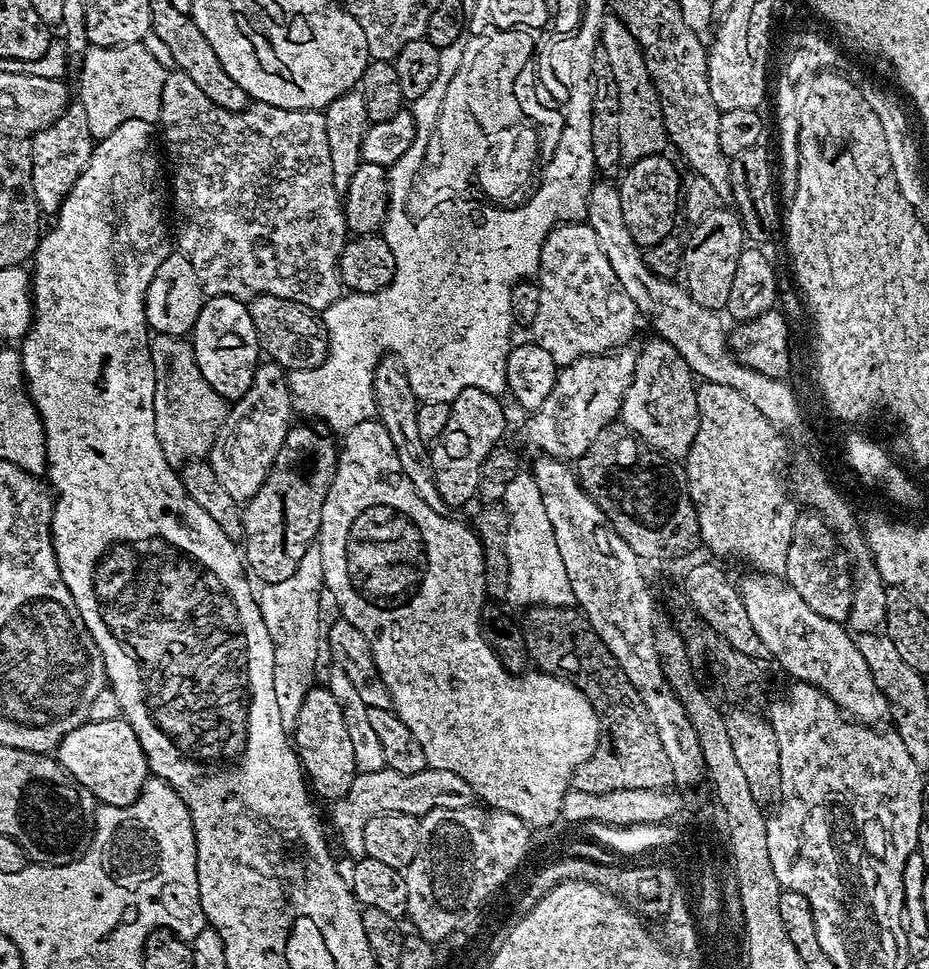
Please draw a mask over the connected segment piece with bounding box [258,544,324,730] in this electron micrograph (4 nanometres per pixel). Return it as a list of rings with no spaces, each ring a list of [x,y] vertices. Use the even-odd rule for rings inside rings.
[[[318,544],[308,547],[295,566],[295,573],[286,583],[263,585],[258,592],[264,624],[275,645],[275,704],[286,729],[293,729],[305,694],[313,687],[318,656],[322,654],[322,624],[320,628],[320,594],[324,592],[322,552]]]

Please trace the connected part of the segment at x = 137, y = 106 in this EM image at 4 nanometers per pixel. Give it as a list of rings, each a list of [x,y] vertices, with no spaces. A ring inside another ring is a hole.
[[[143,43],[120,44],[117,48],[89,47],[82,56],[84,65],[81,66],[82,88],[78,99],[86,108],[89,129],[94,134],[107,134],[118,130],[122,122],[131,120],[145,120],[155,125],[159,121],[160,113],[156,110],[156,100],[162,102],[162,87],[160,87],[160,70],[156,68],[158,60],[144,48]]]

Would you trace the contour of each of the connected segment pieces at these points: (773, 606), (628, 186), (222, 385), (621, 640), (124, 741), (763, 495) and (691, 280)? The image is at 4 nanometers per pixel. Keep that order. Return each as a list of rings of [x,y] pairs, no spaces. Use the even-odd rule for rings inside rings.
[[[756,579],[760,580],[739,581],[738,589],[747,617],[773,661],[780,663],[793,676],[793,681],[812,684],[831,700],[877,700],[877,704],[861,706],[859,719],[872,726],[879,725],[879,720],[889,715],[888,702],[882,690],[878,690],[870,666],[866,666],[866,658],[858,654],[849,629],[843,623],[836,623],[810,610],[798,591],[783,579]]]
[[[657,154],[635,161],[624,181],[618,184],[625,226],[641,249],[662,242],[674,232],[672,227],[676,224],[676,212],[678,216],[678,205],[682,200],[682,180],[680,182],[679,172],[666,157]]]
[[[210,296],[198,314],[198,322],[190,333],[190,347],[198,370],[206,382],[225,401],[235,402],[250,390],[252,379],[262,360],[260,343],[250,322],[248,305],[234,296]]]
[[[546,455],[539,459],[536,465],[531,465],[530,471],[541,490],[558,551],[572,583],[573,599],[610,654],[622,666],[626,678],[650,710],[653,721],[656,708],[652,708],[652,704],[676,704],[679,700],[664,676],[657,652],[656,612],[647,577],[636,580],[642,561],[630,546],[626,546],[626,542],[622,542],[600,507],[581,490],[575,471],[565,461]],[[632,664],[636,664],[636,668],[632,668]]]
[[[123,718],[110,722],[88,720],[79,724],[60,739],[58,759],[73,780],[86,786],[86,790],[90,790],[100,804],[110,806],[130,806],[150,775],[142,746],[128,721]]]
[[[724,386],[720,388],[720,392],[716,392],[716,388],[706,388],[704,392],[696,389],[696,405],[698,408],[704,408],[704,424],[698,422],[698,433],[694,434],[694,442],[688,448],[688,455],[683,457],[682,467],[684,473],[688,476],[688,496],[692,500],[692,504],[696,508],[696,517],[698,518],[698,526],[700,527],[700,539],[703,547],[708,547],[716,556],[733,556],[736,560],[745,560],[752,568],[757,568],[760,574],[780,574],[784,571],[784,559],[790,550],[790,538],[792,537],[792,527],[798,515],[797,505],[793,498],[786,491],[785,485],[780,485],[776,481],[776,460],[786,454],[786,440],[782,437],[778,440],[772,440],[772,429],[776,426],[770,421],[764,424],[764,419],[760,420],[760,416],[756,416],[758,407],[748,408],[748,404],[744,404],[744,399],[740,400],[740,395],[736,396],[737,390],[728,392],[730,387]]]
[[[721,206],[706,214],[691,229],[693,232],[689,234],[684,244],[682,280],[688,296],[698,306],[714,313],[728,307],[730,285],[734,283],[734,269],[738,266],[738,254],[742,254],[746,246],[744,223],[731,207],[727,207]]]

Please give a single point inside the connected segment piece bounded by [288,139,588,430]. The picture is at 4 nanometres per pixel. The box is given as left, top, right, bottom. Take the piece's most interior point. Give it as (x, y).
(447, 311)

